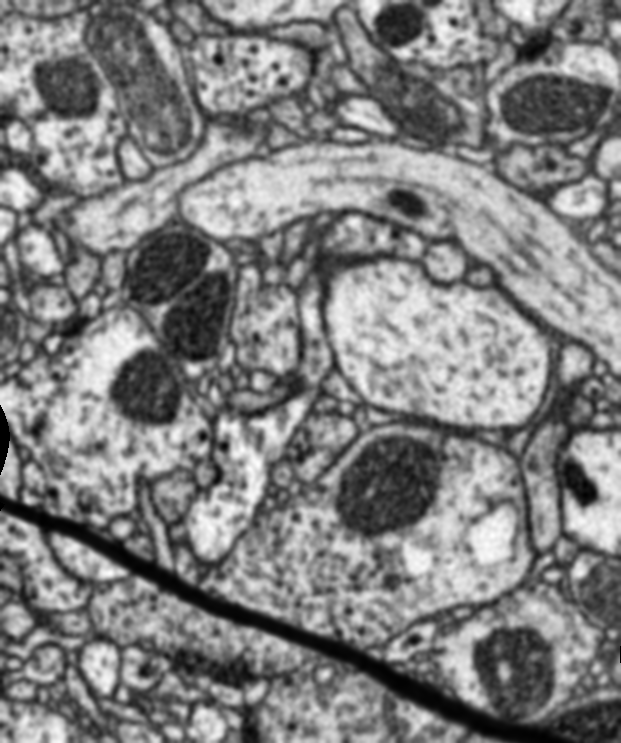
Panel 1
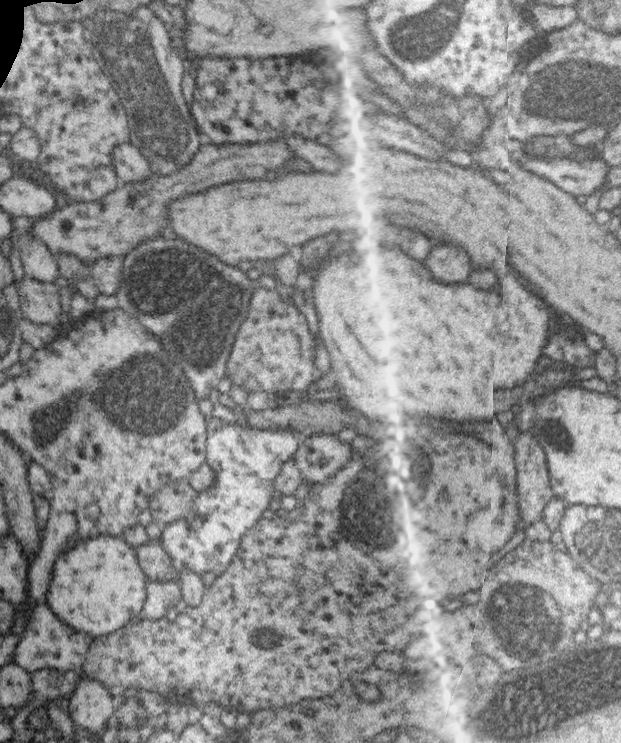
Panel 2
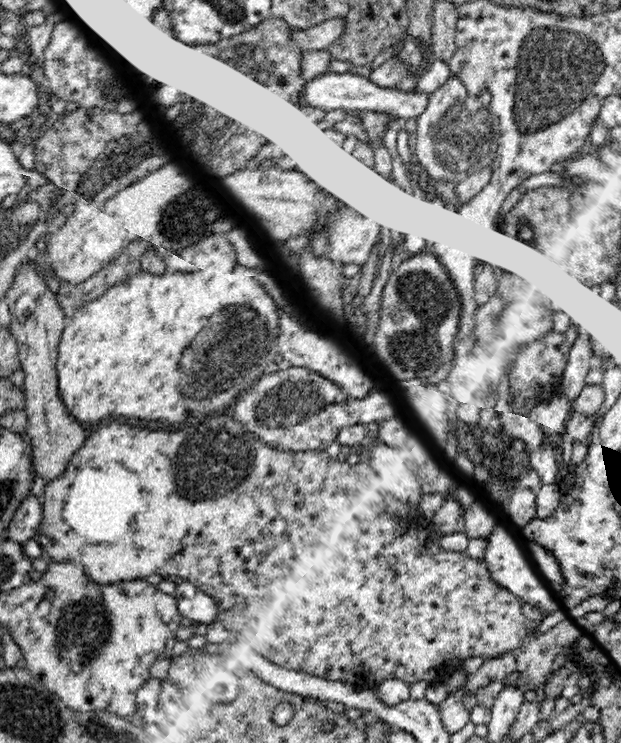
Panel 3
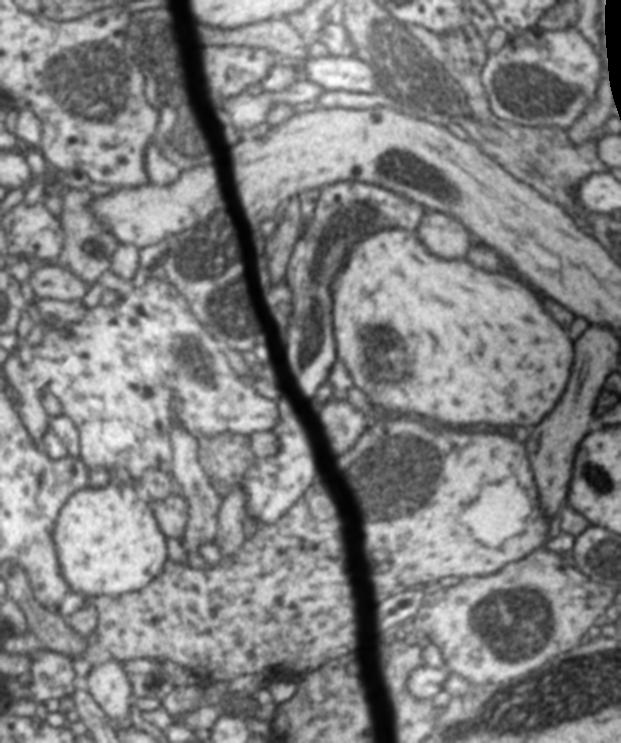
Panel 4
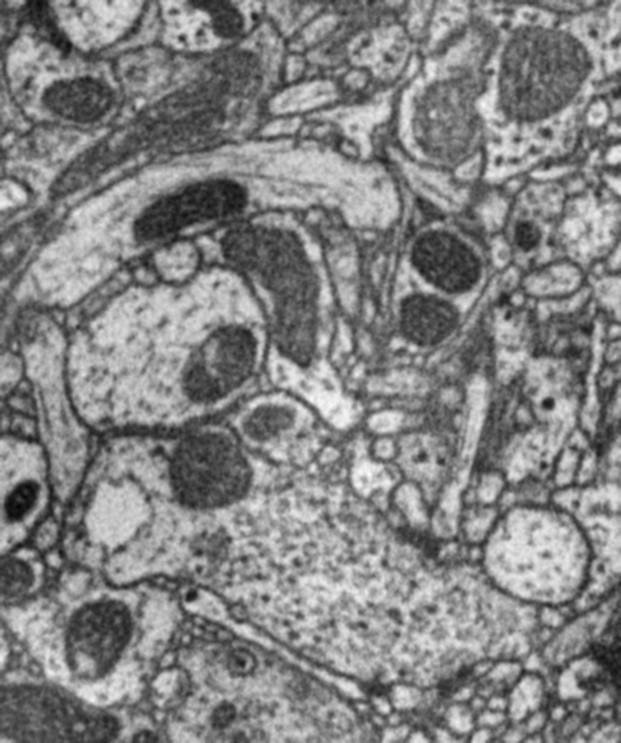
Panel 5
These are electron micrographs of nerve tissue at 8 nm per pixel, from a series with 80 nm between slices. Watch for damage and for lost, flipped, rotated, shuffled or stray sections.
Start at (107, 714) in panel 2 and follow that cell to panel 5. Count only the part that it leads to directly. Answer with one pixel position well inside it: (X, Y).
(528, 695)

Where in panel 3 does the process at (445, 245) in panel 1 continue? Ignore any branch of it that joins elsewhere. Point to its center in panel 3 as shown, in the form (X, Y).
(209, 261)

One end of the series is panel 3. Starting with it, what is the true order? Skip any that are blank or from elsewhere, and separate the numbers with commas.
3, 5, 4, 1, 2

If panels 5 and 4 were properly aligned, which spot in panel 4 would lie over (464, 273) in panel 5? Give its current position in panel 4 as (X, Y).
(196, 261)

